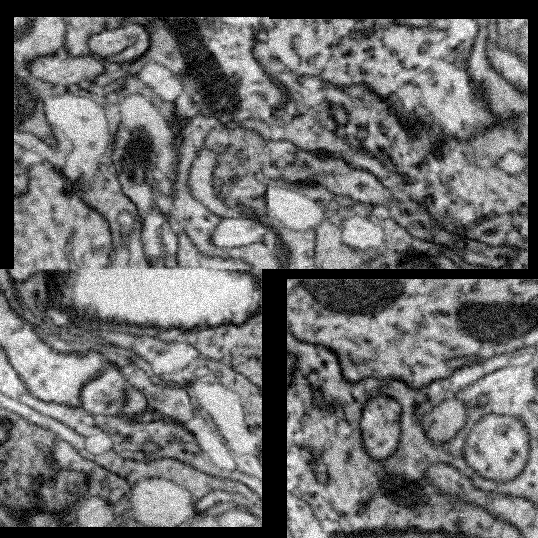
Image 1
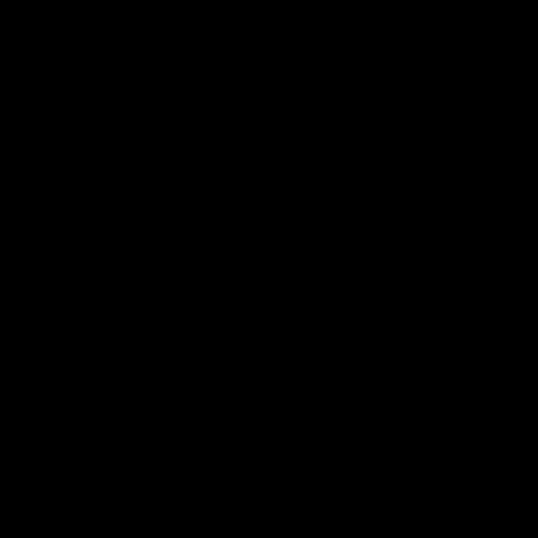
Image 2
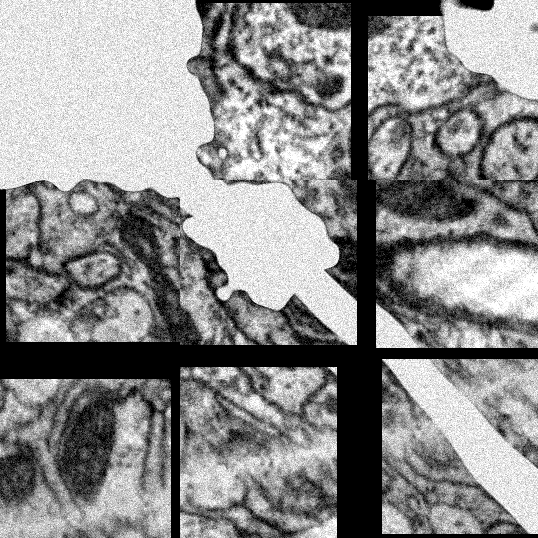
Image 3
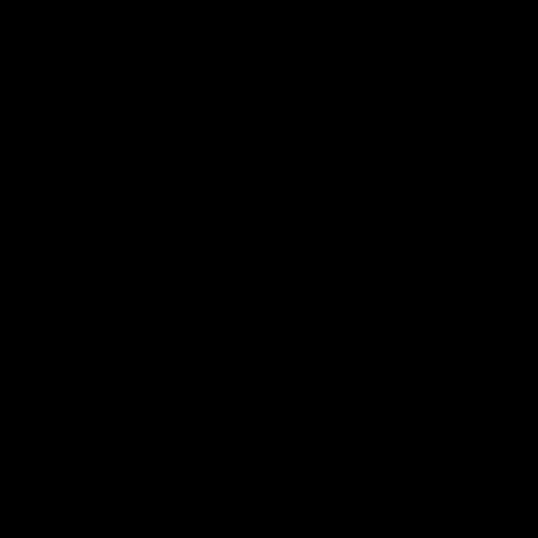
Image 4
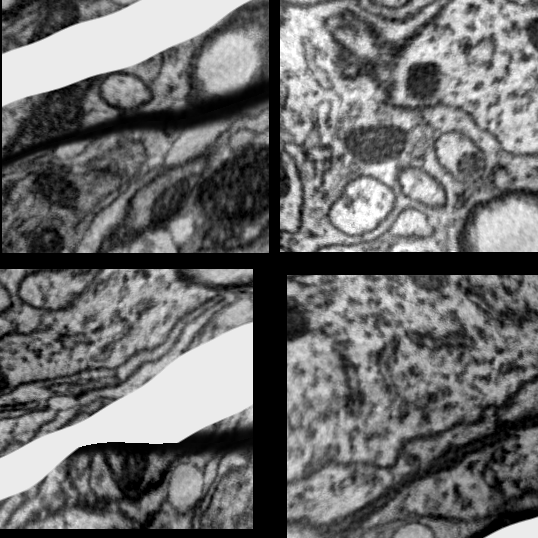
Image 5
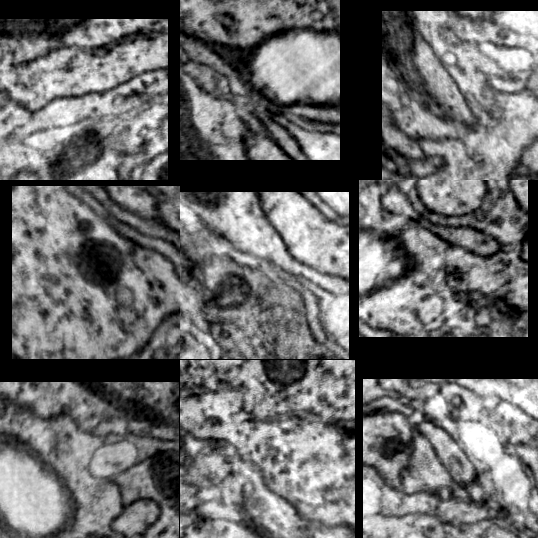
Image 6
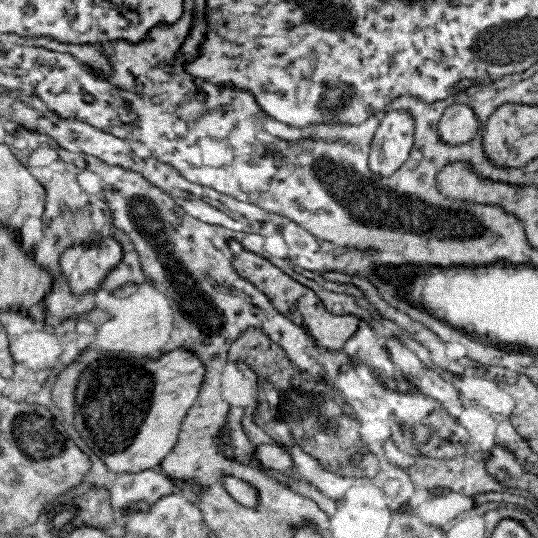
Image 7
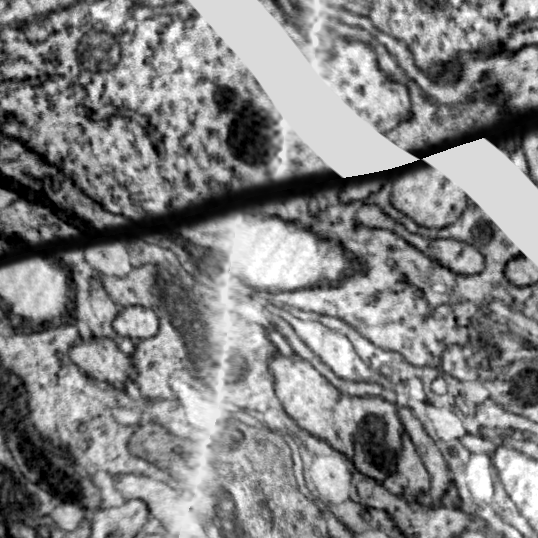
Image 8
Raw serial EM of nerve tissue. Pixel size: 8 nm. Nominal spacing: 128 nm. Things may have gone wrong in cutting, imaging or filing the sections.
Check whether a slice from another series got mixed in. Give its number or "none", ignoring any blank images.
none

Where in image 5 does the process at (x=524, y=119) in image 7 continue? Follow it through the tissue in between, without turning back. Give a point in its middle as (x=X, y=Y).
(x=361, y=205)

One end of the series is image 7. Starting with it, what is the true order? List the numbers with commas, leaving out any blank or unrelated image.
7, 3, 1, 6, 8, 5

